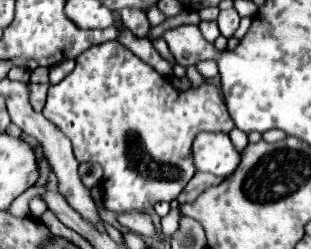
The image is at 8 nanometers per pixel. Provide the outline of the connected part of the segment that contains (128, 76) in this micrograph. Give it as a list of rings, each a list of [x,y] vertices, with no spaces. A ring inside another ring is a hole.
[[[116,40],[92,46],[80,54],[76,68],[62,82],[48,88],[42,114],[72,142],[78,162],[98,162],[102,166],[102,202],[106,210],[118,214],[146,212],[156,202],[172,202],[196,172],[190,150],[194,136],[202,130],[230,132],[234,128],[224,98],[214,84],[204,82],[198,88],[178,90]]]

